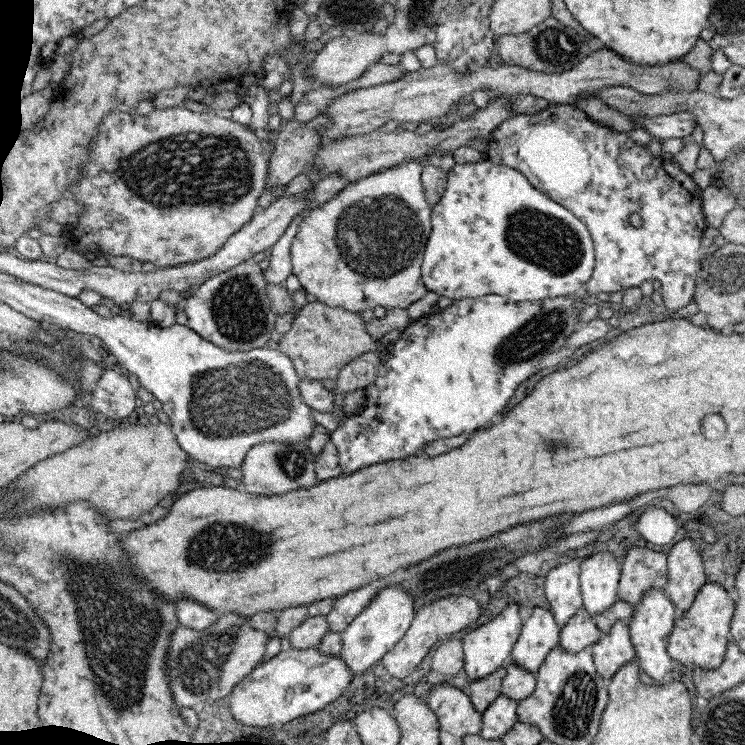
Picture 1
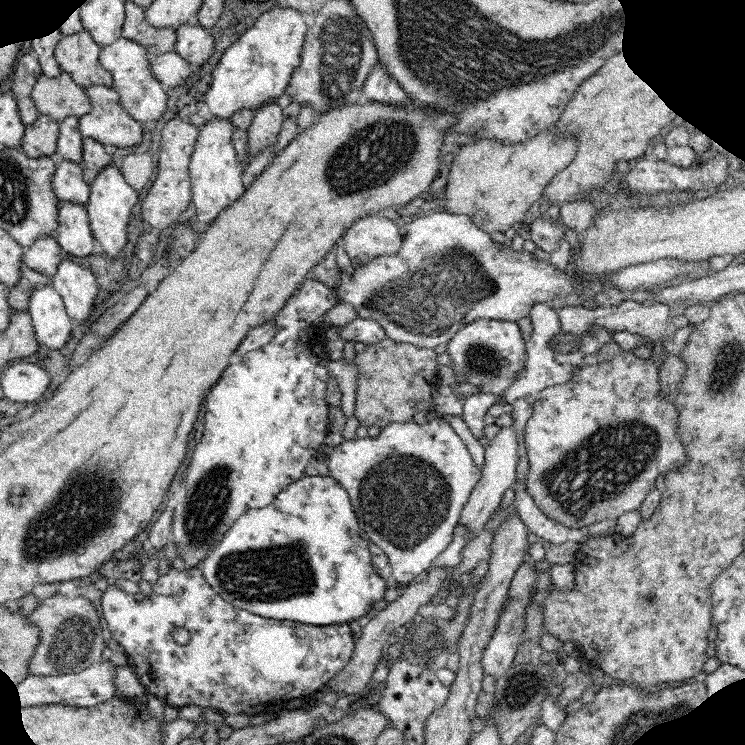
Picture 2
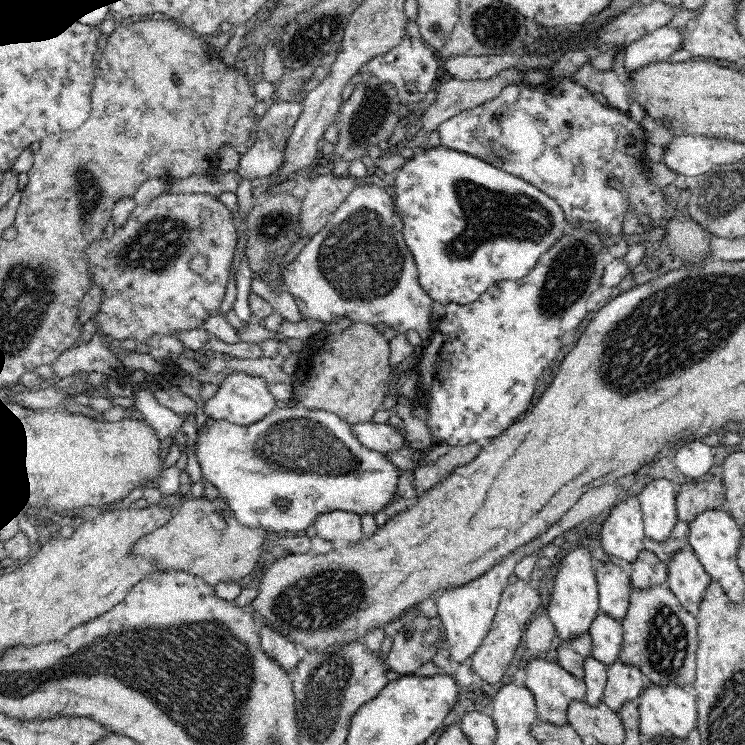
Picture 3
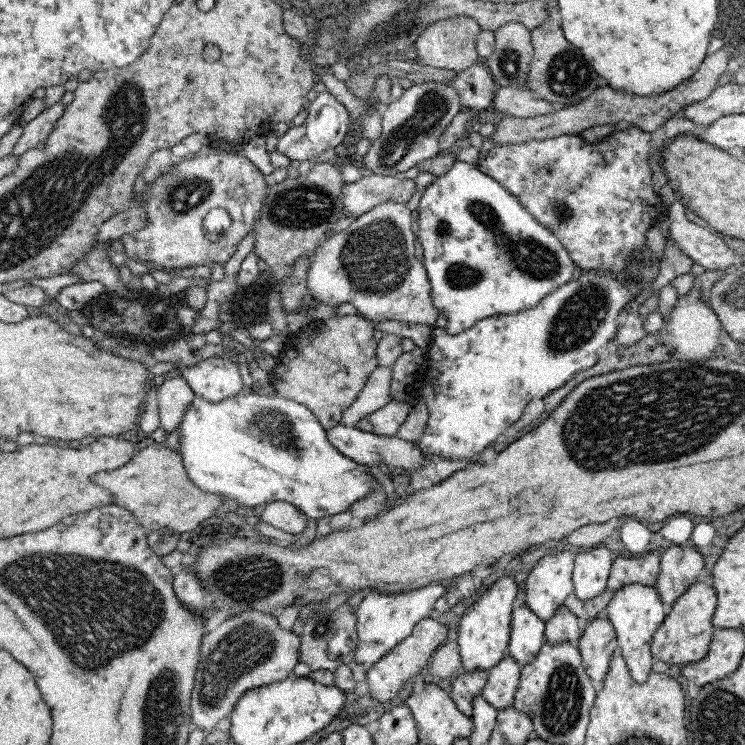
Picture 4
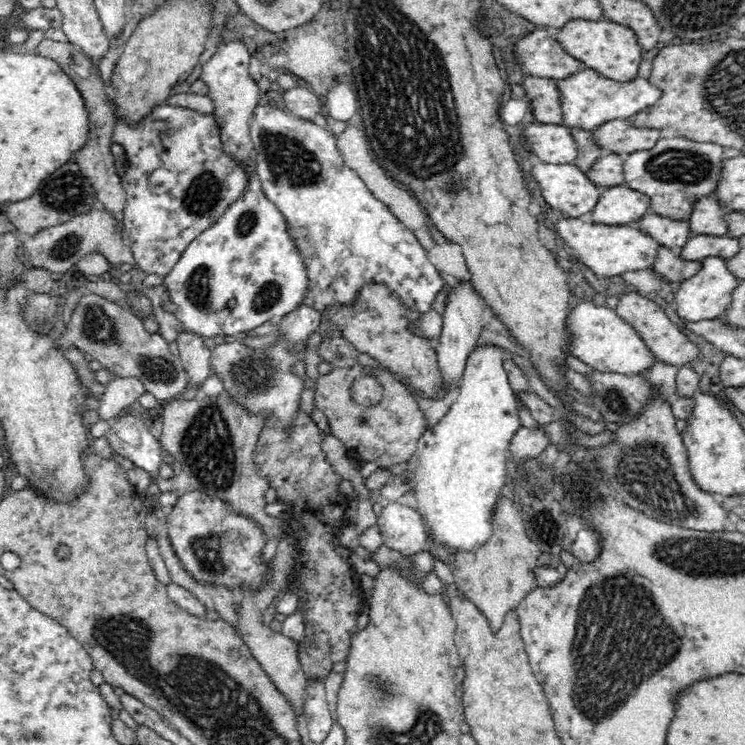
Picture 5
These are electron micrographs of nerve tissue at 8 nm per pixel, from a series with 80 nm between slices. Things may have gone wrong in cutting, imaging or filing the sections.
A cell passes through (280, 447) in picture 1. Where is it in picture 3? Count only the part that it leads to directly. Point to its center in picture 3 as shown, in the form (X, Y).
(340, 527)

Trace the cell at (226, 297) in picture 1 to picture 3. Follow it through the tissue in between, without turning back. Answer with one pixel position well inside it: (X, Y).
(243, 400)

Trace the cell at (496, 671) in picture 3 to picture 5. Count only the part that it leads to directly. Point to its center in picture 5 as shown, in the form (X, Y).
(666, 342)

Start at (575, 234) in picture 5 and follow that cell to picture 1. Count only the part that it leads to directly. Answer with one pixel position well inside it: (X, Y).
(485, 648)

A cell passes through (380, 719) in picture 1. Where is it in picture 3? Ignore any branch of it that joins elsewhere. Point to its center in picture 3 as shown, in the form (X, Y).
(478, 727)

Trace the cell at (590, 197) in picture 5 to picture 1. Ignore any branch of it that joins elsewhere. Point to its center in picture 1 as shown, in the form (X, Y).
(561, 585)

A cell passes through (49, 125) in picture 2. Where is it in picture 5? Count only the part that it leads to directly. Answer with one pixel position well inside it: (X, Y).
(708, 217)

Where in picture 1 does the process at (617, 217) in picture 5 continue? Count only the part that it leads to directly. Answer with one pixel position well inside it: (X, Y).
(540, 633)

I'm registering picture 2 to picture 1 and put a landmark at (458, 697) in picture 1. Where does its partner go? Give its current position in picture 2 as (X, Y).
(108, 134)

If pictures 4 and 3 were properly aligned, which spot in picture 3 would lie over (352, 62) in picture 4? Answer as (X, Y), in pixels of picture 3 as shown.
(291, 71)

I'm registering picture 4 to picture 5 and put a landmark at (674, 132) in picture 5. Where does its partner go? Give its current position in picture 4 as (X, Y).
(596, 687)

